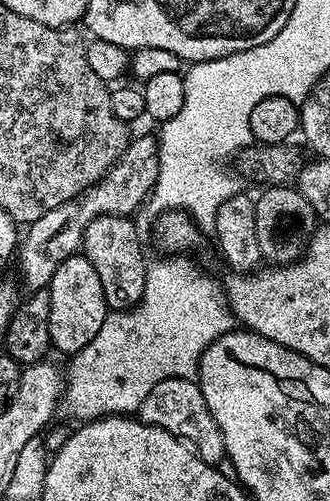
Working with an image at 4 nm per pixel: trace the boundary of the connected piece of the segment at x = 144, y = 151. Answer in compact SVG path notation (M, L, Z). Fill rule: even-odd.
M153 133L142 134L139 138L131 137L126 143L126 151L108 168L108 172L95 186L89 186L77 198L60 204L60 208L52 208L52 212L44 212L40 220L29 223L21 235L16 251L16 266L22 273L20 282L27 291L45 290L49 287L52 276L64 260L79 253L84 240L84 232L92 220L100 216L133 215L133 210L143 209L144 203L154 192L158 179L158 139Z

